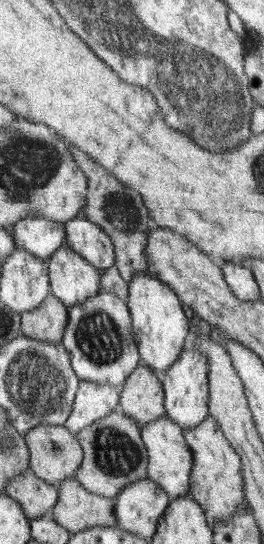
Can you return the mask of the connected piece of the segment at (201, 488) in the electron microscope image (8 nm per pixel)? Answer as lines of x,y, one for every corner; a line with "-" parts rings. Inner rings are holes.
211,414
196,428
186,430
184,436
192,449
194,463
189,495
203,506
209,525
214,528
215,524
228,520
235,515
235,511
243,509
246,496
242,459
225,437
219,422

